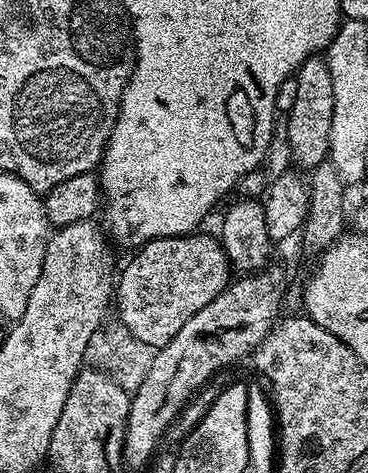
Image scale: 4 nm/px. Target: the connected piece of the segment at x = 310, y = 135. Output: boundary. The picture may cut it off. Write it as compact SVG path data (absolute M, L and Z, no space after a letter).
M322 55L310 56L294 73L297 82L297 94L293 101L293 110L285 114L287 120L287 144L291 147L294 167L299 170L316 168L329 156L329 134L333 130L333 76Z

